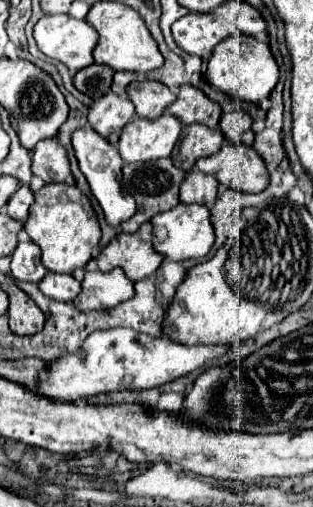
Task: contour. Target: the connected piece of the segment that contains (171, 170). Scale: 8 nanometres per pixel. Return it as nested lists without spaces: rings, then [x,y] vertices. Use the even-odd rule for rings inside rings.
[[[169,157],[167,159],[149,161],[149,163],[123,165],[123,187],[137,201],[137,213],[129,221],[123,221],[119,225],[121,231],[135,233],[139,229],[139,225],[149,221],[155,213],[161,213],[161,211],[167,211],[167,209],[175,207],[179,203],[179,185],[181,185],[183,179],[185,179],[185,171],[175,167]]]

